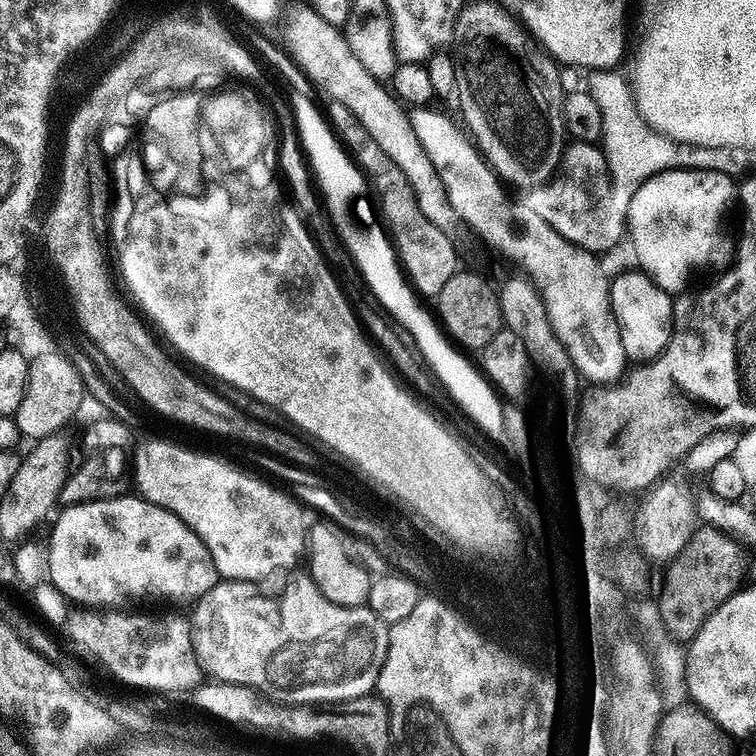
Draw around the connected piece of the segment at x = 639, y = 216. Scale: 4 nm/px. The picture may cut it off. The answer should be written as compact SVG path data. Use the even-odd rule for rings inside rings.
M668 168L657 176L651 176L649 180L639 181L635 185L636 193L633 196L631 194L627 201L628 226L632 230L636 256L640 259L639 267L669 294L683 293L692 272L699 268L708 268L715 260L727 265L733 259L733 245L728 245L728 236L724 233L724 215L727 214L732 200L734 204L737 199L738 184L728 174L719 168Z

